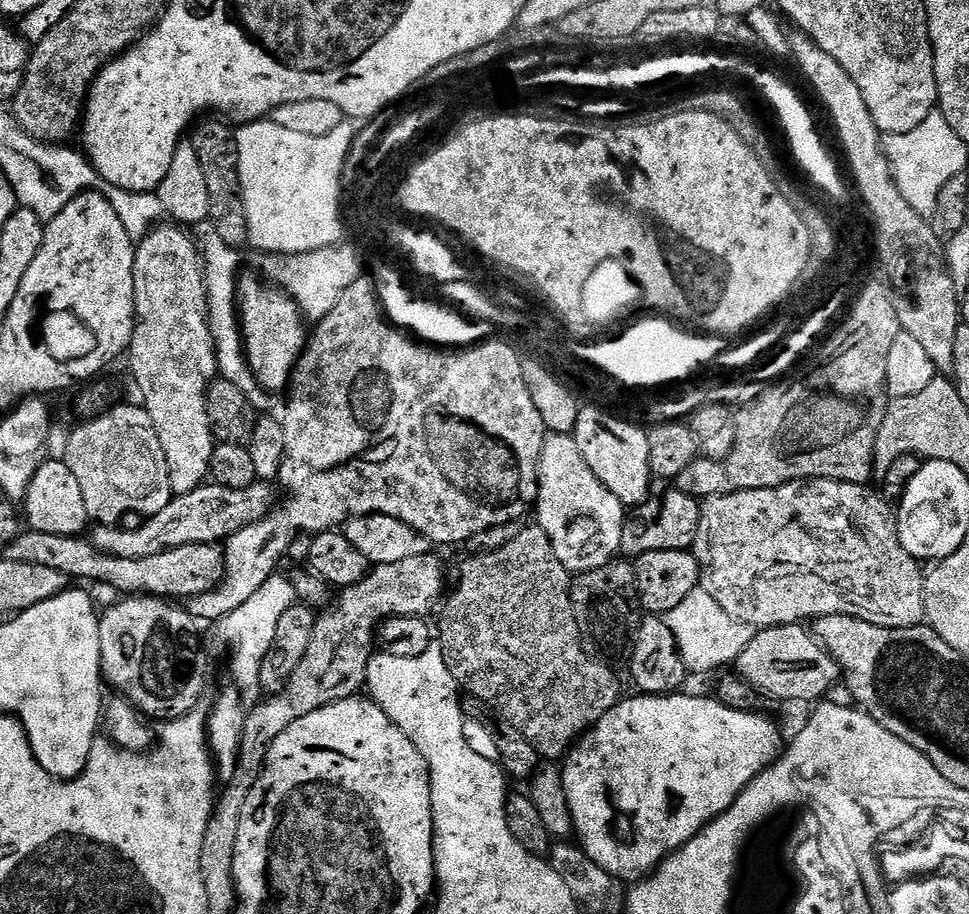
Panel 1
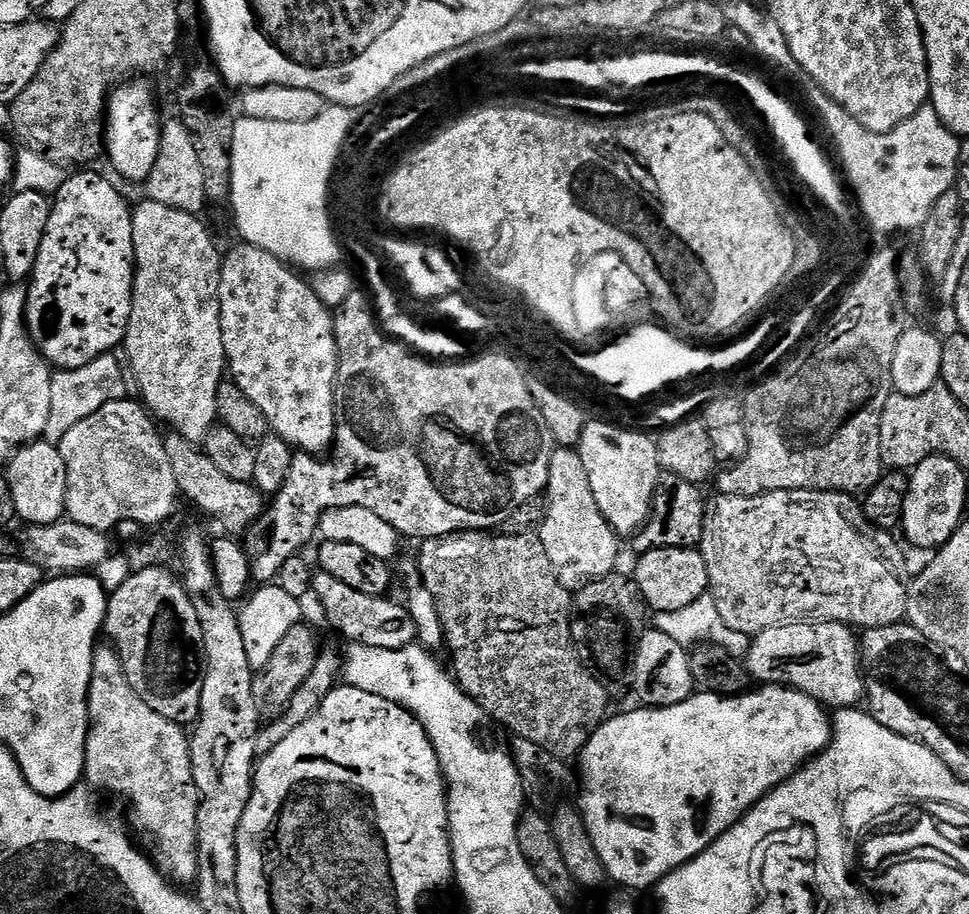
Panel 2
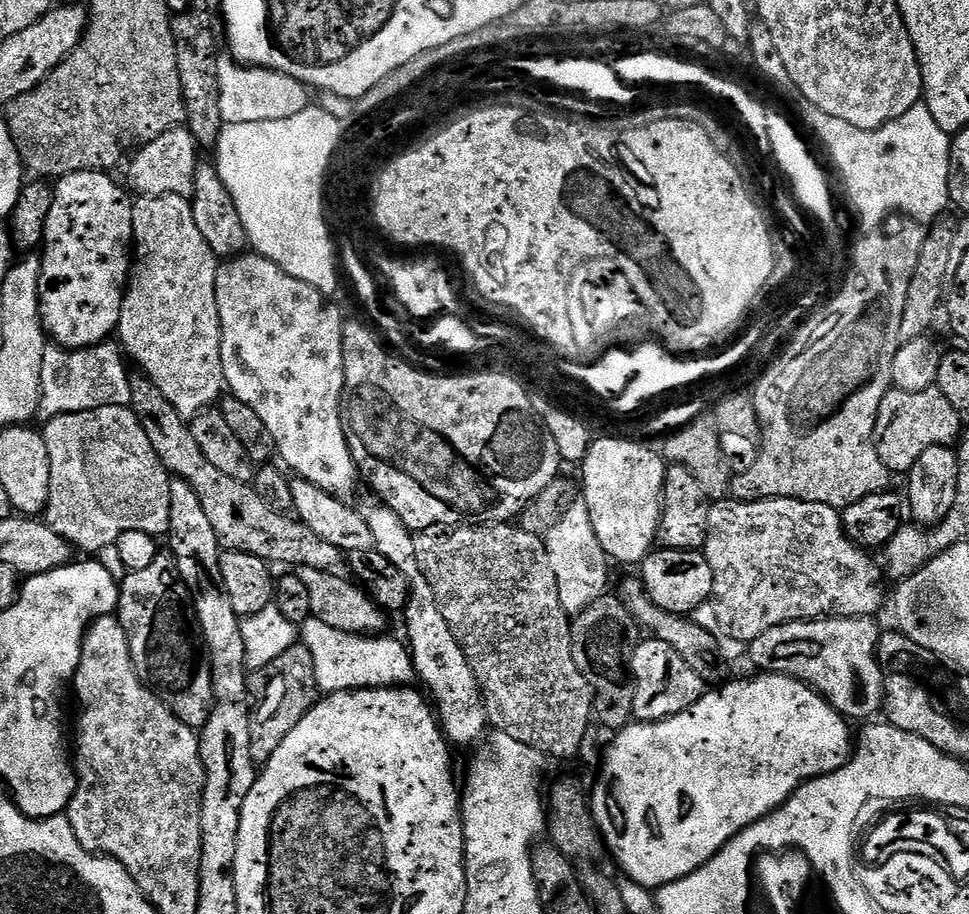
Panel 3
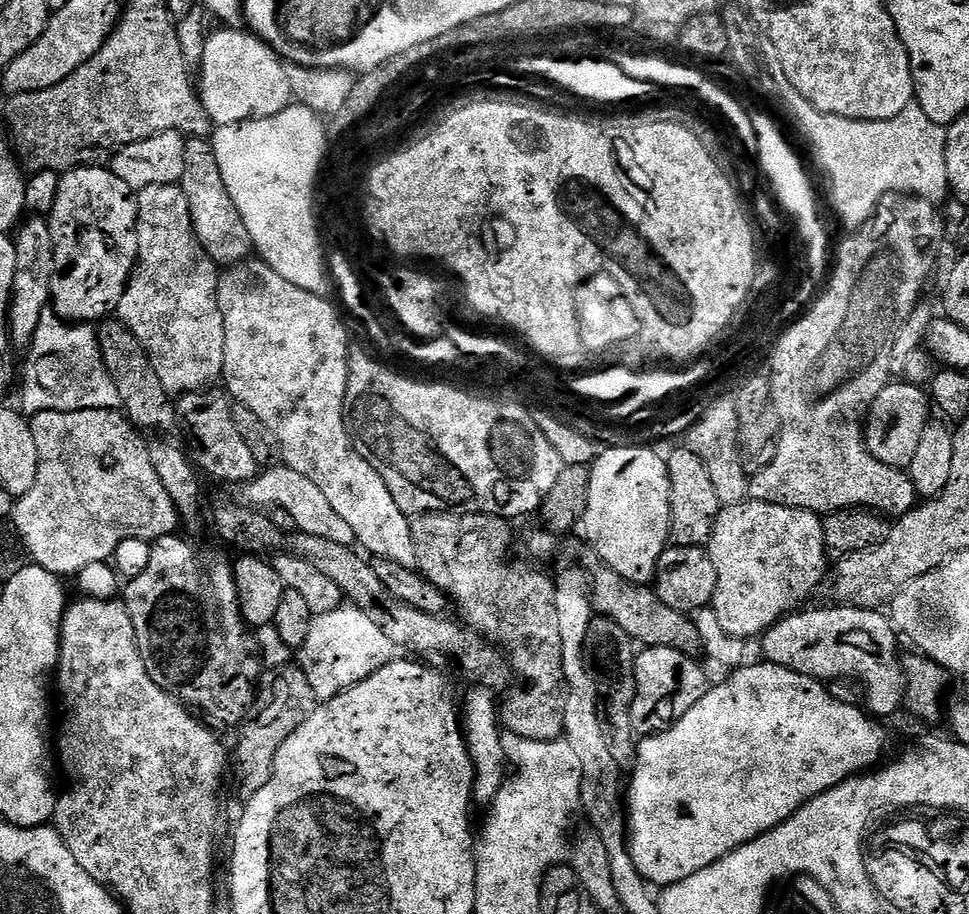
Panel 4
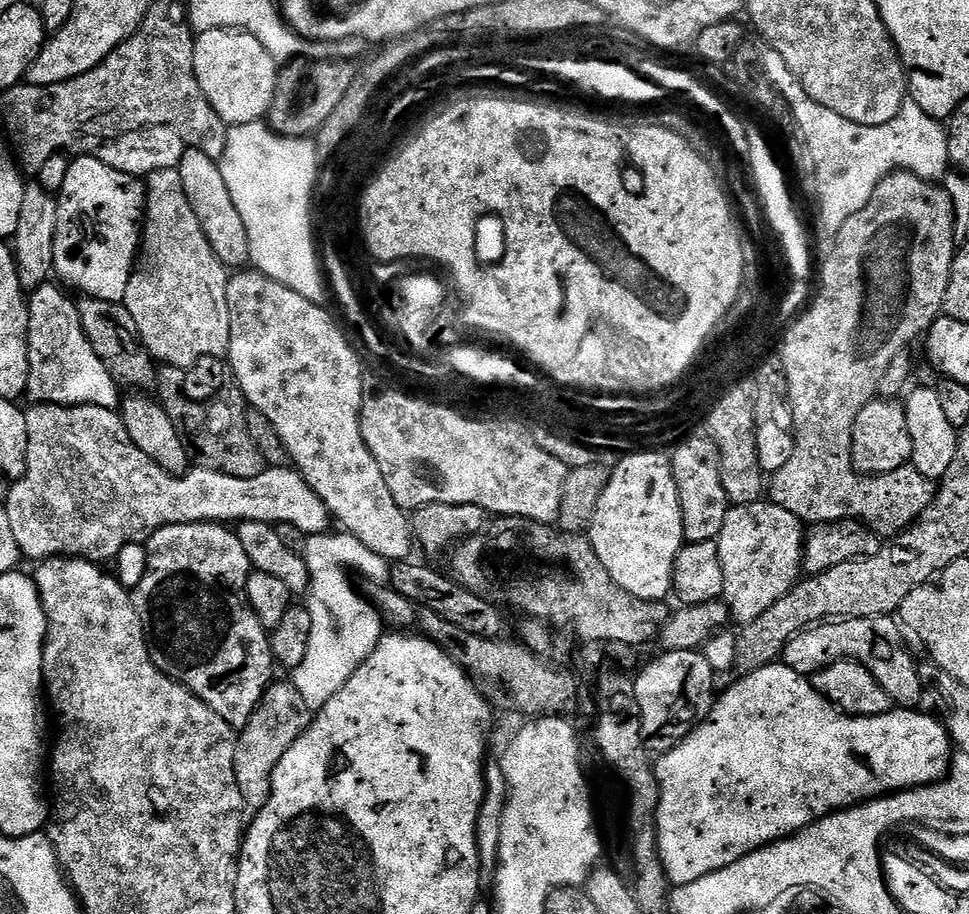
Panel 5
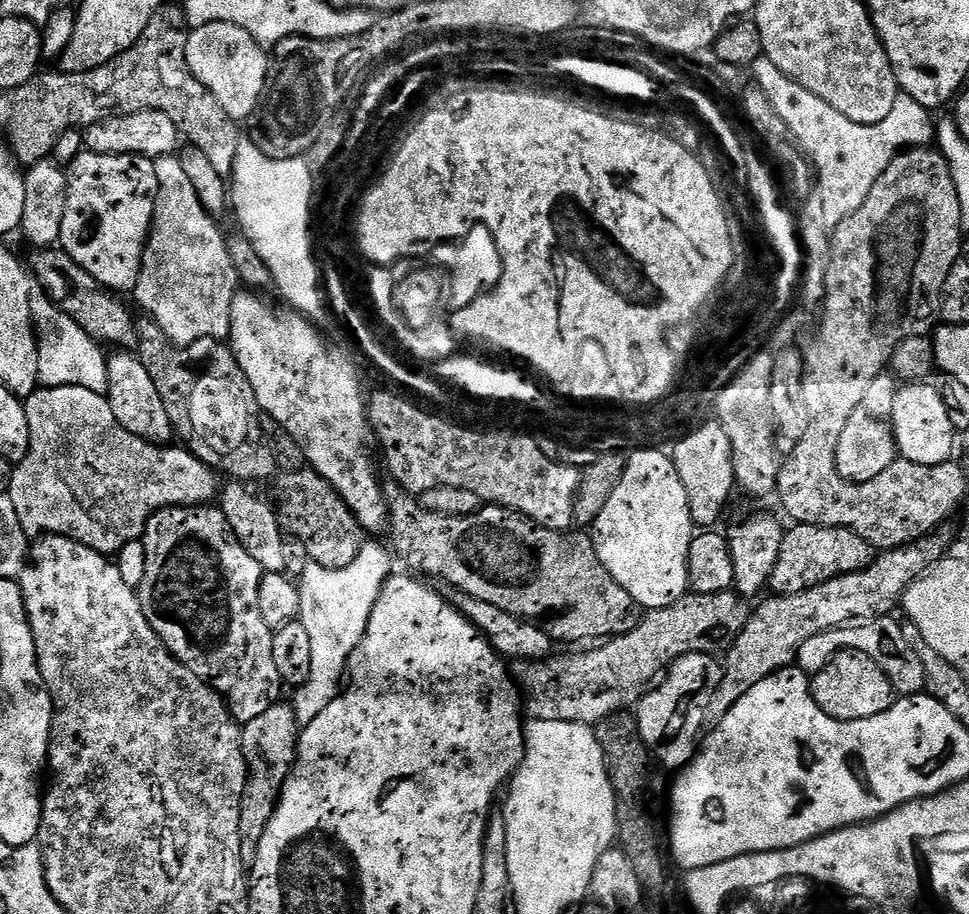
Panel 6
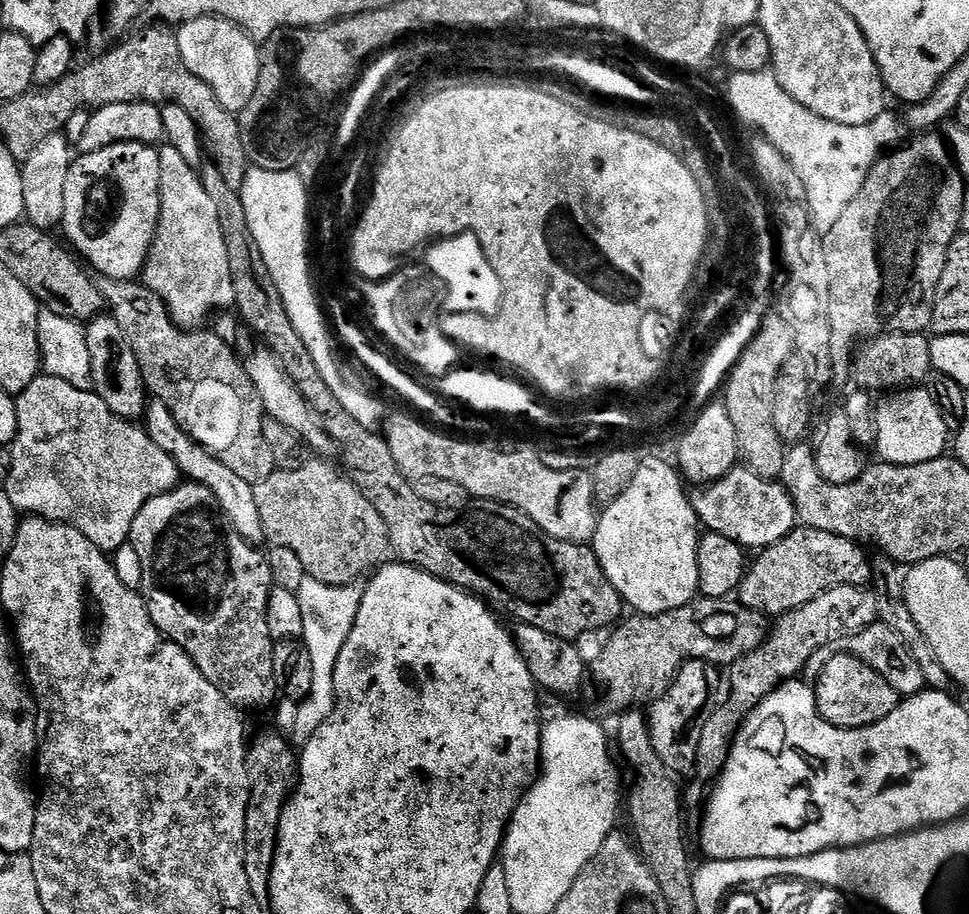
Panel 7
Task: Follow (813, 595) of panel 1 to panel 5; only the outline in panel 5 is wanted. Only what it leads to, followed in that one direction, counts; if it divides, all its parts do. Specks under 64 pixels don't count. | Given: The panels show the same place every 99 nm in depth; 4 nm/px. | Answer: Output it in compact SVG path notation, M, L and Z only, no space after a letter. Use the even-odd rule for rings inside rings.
M757 502L754 504L741 504L739 506L729 507L728 517L722 526L720 535L716 540L716 549L718 550L718 558L722 562L722 574L724 575L724 595L723 603L728 605L728 614L733 621L737 620L737 625L743 626L754 622L754 618L758 618L766 610L770 610L770 606L774 606L774 602L778 602L778 598L785 596L791 588L795 588L802 576L802 559L804 554L804 538L806 532L802 527L802 522L794 514L790 514L790 510L786 510L782 506L771 502Z

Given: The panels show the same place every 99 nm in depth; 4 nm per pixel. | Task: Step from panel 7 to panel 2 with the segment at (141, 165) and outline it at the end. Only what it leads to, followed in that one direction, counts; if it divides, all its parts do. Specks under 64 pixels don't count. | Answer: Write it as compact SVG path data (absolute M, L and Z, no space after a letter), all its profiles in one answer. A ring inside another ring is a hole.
M80 170L77 176L69 175L55 192L37 264L27 285L24 321L28 333L37 350L56 370L86 366L94 358L115 353L124 343L130 322L132 274L136 270L132 208L106 177L92 171L96 170Z

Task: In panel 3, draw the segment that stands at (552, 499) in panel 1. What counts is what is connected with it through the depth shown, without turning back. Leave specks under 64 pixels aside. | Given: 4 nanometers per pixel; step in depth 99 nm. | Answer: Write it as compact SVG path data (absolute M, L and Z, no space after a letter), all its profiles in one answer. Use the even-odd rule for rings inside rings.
M573 502L552 530L543 537L550 554L550 567L558 578L558 598L562 598L562 610L569 618L583 614L590 605L598 602L609 591L608 567L610 561L598 534L594 534L594 522L590 522L590 510L582 502Z

